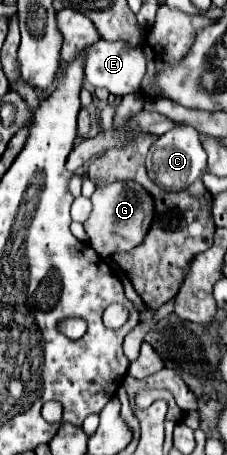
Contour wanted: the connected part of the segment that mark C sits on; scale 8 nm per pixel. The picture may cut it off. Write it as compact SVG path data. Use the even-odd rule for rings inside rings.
M180 123L168 133L160 135L148 153L146 167L148 167L150 179L156 181L156 185L160 185L162 189L168 189L168 191L186 189L202 175L202 169L206 167L206 153L200 141L200 133L192 125Z

